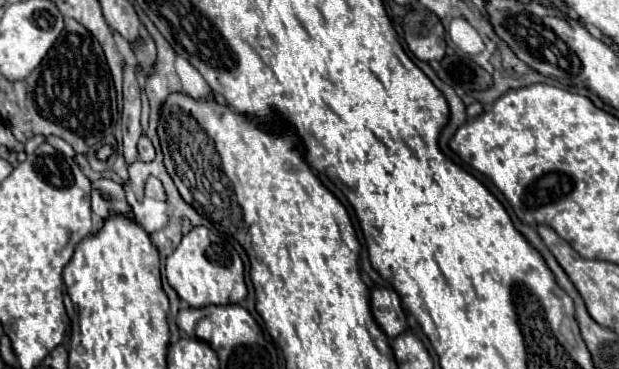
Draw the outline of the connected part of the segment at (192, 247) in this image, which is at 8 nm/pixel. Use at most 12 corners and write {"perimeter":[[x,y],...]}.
{"perimeter":[[194,227],[166,259],[166,279],[196,309],[242,303],[244,263]]}

